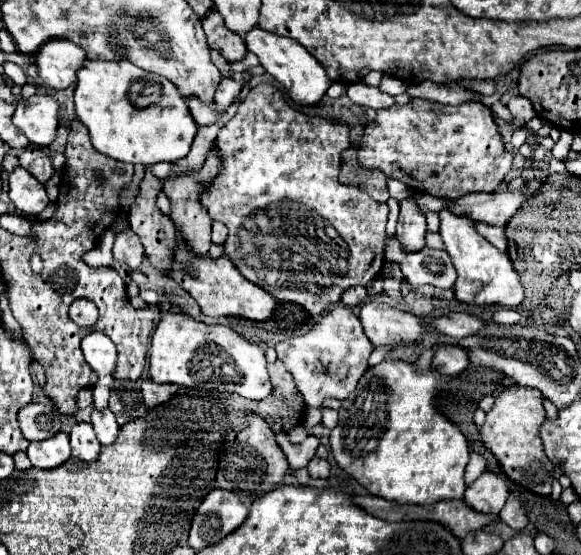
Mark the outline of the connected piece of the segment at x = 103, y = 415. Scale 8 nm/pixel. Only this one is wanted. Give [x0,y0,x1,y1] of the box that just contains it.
[91,408,119,446]

